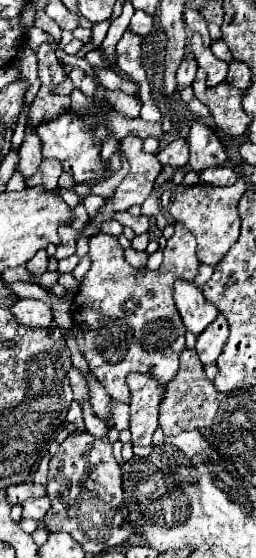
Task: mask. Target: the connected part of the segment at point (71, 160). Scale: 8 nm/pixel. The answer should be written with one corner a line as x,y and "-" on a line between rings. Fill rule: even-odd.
66,112
56,120
40,124
36,128
42,140
42,158
56,158
64,172
70,172
74,182
98,182
104,176
104,164
100,160
100,148
92,140
90,128
78,120
76,112

